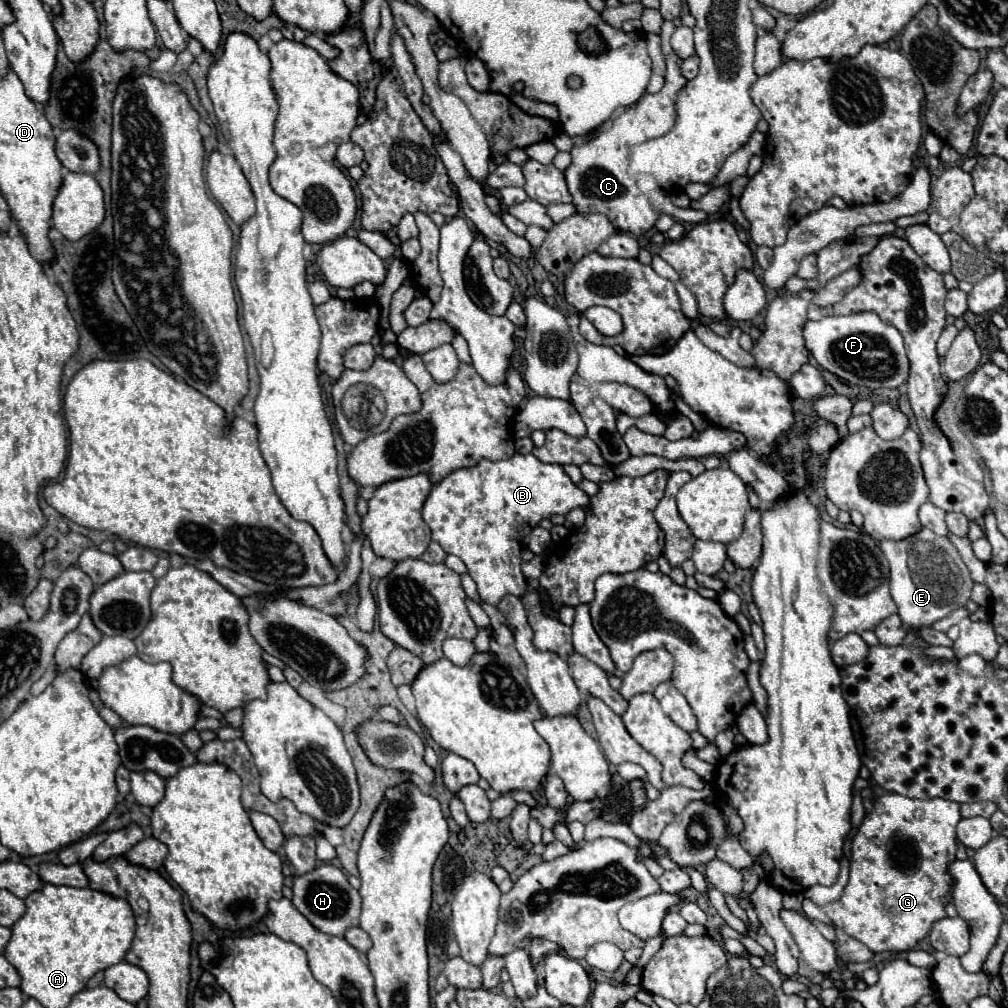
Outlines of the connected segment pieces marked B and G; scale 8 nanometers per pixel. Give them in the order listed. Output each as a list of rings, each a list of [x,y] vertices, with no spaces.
[[[515,453],[513,457],[503,461],[481,459],[473,467],[455,469],[453,473],[449,473],[441,483],[433,485],[423,505],[423,521],[429,525],[433,541],[437,541],[443,551],[457,555],[467,565],[469,575],[477,583],[481,599],[489,605],[497,605],[503,595],[521,597],[527,591],[527,581],[521,573],[521,549],[523,537],[529,533],[529,529],[537,527],[545,517],[551,517],[555,513],[565,515],[575,507],[585,507],[585,503],[589,503],[589,497],[571,483],[561,465],[541,463],[531,453]]]
[[[885,793],[877,797],[873,809],[865,815],[851,841],[853,855],[849,883],[839,901],[823,907],[835,927],[841,927],[847,935],[865,943],[873,953],[901,953],[913,949],[929,933],[931,923],[945,917],[945,905],[951,901],[955,879],[949,873],[949,865],[953,863],[957,851],[955,825],[959,819],[959,803],[955,801],[917,801],[899,793]]]

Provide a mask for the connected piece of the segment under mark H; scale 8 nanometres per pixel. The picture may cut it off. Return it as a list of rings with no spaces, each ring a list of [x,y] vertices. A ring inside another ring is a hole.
[[[323,863],[317,869],[293,877],[293,905],[315,925],[319,931],[329,933],[329,935],[339,935],[353,927],[359,925],[359,913],[361,913],[361,895],[357,889],[353,889],[345,877],[345,873],[331,865]]]

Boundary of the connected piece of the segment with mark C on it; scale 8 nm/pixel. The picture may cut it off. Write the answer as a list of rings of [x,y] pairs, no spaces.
[[[663,23],[661,47],[663,47],[663,55],[667,61],[665,87],[655,95],[643,95],[635,107],[627,107],[621,115],[611,119],[607,127],[599,129],[597,135],[593,135],[591,141],[577,143],[571,151],[573,161],[565,169],[565,181],[567,181],[567,187],[569,187],[569,193],[573,197],[573,205],[575,205],[577,213],[603,213],[611,219],[611,223],[617,231],[627,231],[635,237],[651,231],[661,213],[641,193],[641,189],[637,187],[637,179],[629,177],[629,173],[627,173],[629,149],[633,145],[647,141],[647,139],[661,137],[675,127],[677,93],[687,83],[687,79],[679,71],[677,55],[673,53],[673,49],[669,45],[673,31],[675,31],[673,23]]]

